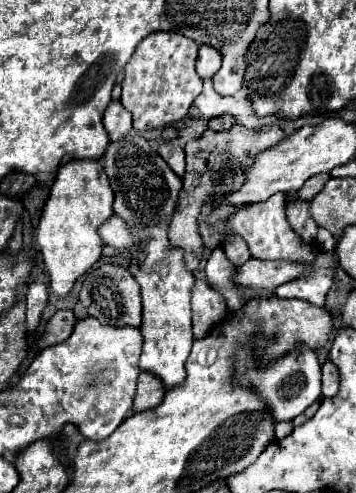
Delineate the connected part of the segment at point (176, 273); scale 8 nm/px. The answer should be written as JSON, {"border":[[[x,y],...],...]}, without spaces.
{"border":[[[139,134],[125,136],[119,142],[109,144],[103,166],[115,192],[113,210],[129,224],[131,234],[135,234],[139,244],[137,252],[141,272],[135,276],[143,298],[143,324],[139,328],[143,334],[143,352],[139,368],[157,376],[165,388],[171,390],[187,378],[185,360],[189,358],[193,344],[191,288],[195,278],[183,264],[183,250],[171,248],[167,240],[169,222],[181,190],[181,178],[169,168],[149,140]]]}

